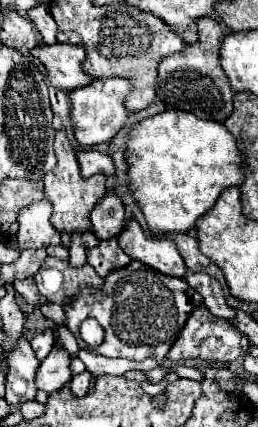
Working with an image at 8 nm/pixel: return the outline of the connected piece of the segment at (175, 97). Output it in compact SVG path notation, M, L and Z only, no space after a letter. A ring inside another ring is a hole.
M202 18L202 22L198 22L198 34L200 34L198 46L186 46L182 52L166 56L160 62L156 94L160 100L166 102L168 108L186 110L196 114L198 118L224 122L234 110L232 106L234 92L230 88L226 72L220 66L220 44L224 32L214 18Z

